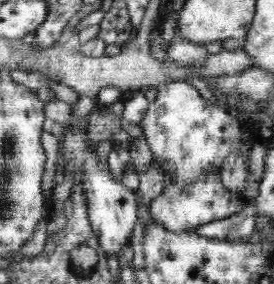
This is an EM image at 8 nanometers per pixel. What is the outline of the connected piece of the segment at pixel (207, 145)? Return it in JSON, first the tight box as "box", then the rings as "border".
{"box":[139,81,242,184],"border":[[[188,81],[159,84],[156,100],[149,102],[147,109],[139,125],[152,151],[153,162],[164,173],[167,183],[192,184],[212,168],[221,172],[222,162],[230,154],[242,157],[240,121],[228,114],[230,107],[222,100],[210,104]]]}

